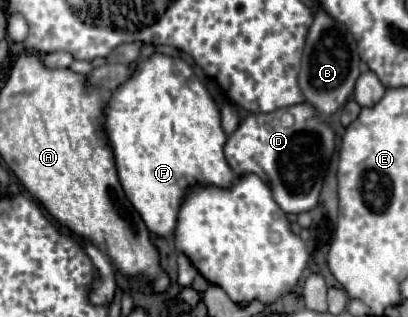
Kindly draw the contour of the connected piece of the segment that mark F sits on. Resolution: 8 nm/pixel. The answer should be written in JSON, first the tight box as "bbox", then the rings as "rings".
{"bbox":[104,53,236,235],"rings":[[[152,53],[146,59],[138,59],[134,73],[112,91],[110,101],[104,105],[104,135],[112,147],[118,179],[126,197],[156,235],[172,235],[176,205],[180,205],[180,193],[184,193],[188,181],[216,181],[216,185],[234,183],[236,175],[224,157],[226,133],[220,125],[220,109],[182,57]]]}

